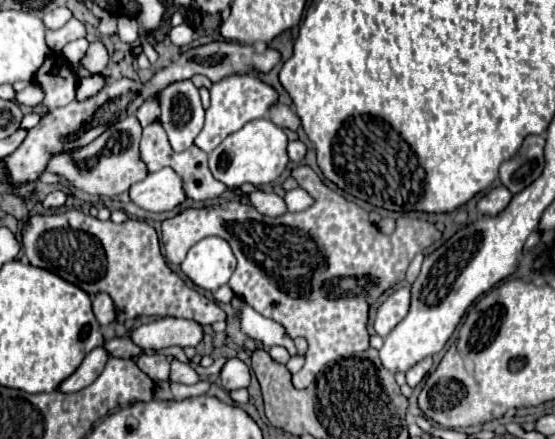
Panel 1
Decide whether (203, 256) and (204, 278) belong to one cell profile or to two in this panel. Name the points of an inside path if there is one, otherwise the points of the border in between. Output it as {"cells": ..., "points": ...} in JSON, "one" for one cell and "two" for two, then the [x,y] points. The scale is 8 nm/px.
{"cells":"one","points":[[207,267]]}

